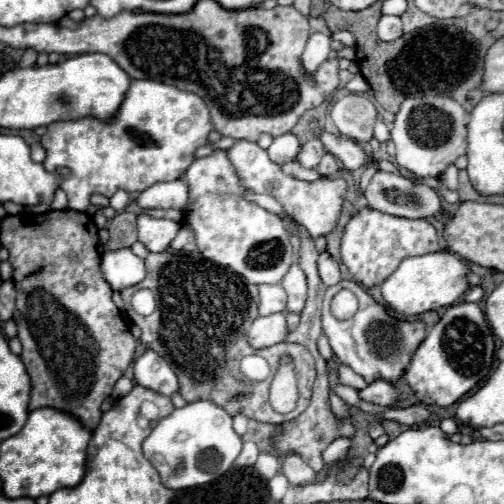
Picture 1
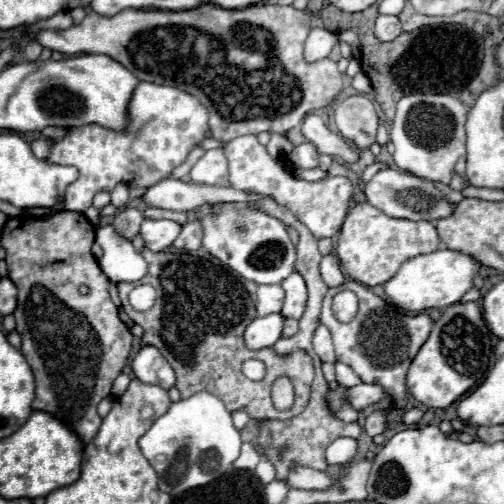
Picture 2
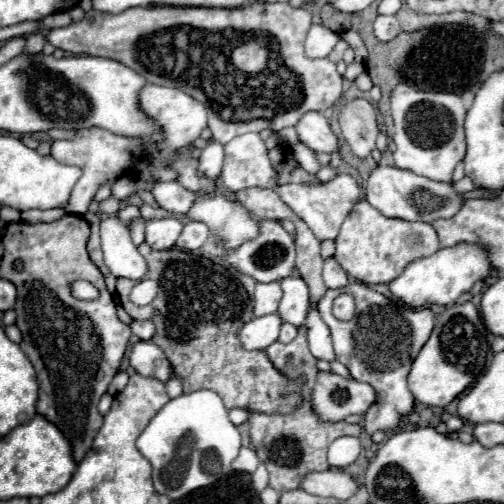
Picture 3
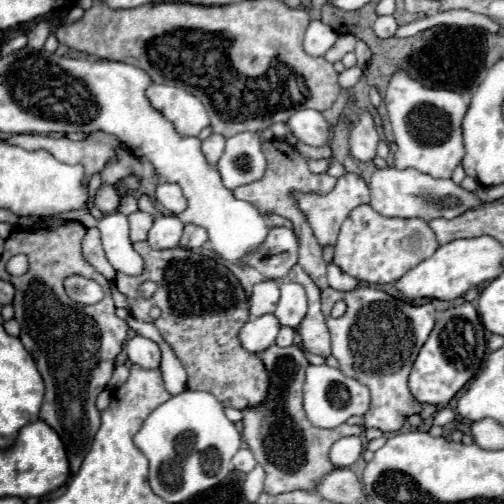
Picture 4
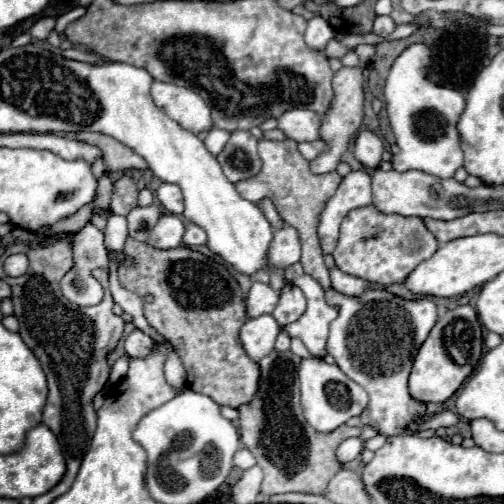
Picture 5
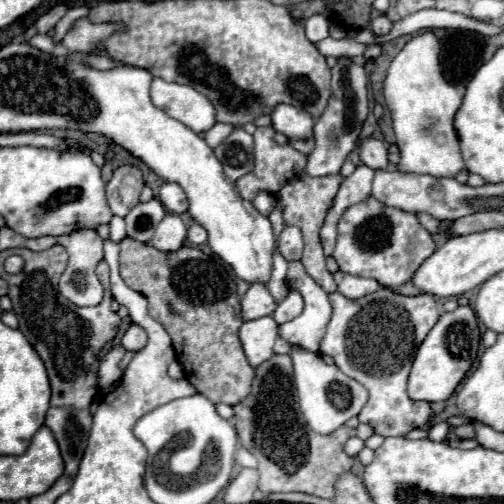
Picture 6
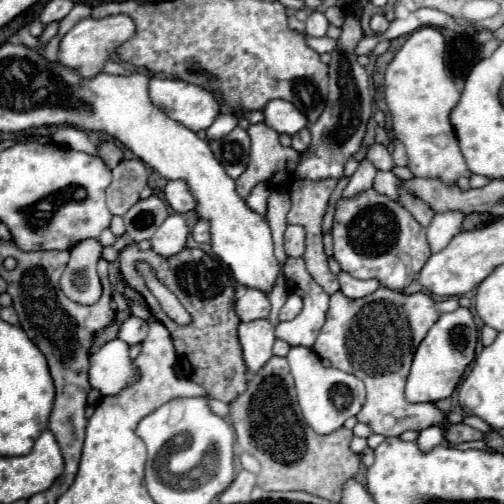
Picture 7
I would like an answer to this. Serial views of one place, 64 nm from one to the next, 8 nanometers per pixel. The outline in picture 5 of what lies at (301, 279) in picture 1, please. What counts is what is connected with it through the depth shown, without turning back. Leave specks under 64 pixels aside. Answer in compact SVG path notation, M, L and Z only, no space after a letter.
M286 284L284 290L280 292L280 302L278 302L276 310L272 312L272 316L276 318L276 322L280 326L284 326L284 324L298 320L304 314L304 308L306 308L306 300L304 300L304 294L300 292L300 288Z

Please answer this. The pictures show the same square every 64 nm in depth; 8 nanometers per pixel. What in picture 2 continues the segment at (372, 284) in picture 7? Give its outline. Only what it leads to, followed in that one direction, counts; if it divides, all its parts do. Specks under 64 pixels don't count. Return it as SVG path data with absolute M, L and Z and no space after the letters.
M332 254L324 256L320 262L320 272L322 272L322 278L328 288L336 288L336 286L344 284L344 274L340 270L340 262L336 260L336 256L332 256Z

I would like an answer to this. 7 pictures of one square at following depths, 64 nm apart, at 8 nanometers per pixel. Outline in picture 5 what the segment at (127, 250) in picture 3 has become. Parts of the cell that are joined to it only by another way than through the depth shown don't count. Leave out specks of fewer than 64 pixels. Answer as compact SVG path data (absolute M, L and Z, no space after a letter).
M110 214L106 230L104 230L104 242L106 242L106 248L110 248L116 254L118 262L126 260L126 256L124 256L124 242L126 242L126 238L128 238L126 218Z

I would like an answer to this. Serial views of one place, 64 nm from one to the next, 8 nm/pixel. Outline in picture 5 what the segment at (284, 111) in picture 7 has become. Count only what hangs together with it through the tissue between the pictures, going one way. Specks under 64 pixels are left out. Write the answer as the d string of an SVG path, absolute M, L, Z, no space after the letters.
M304 108L286 110L282 116L276 118L278 128L286 134L286 138L296 142L312 142L318 140L318 126L322 116L316 116L316 112L308 112Z

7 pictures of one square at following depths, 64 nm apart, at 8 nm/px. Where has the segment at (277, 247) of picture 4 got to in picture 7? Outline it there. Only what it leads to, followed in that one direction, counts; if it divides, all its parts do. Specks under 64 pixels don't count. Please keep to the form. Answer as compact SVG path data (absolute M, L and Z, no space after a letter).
M288 224L286 234L284 234L284 248L288 256L302 256L304 254L304 242L306 242L306 232L302 226Z

